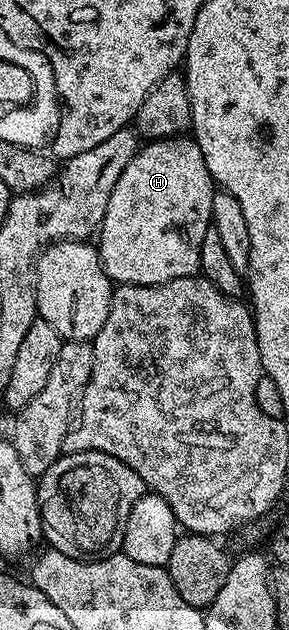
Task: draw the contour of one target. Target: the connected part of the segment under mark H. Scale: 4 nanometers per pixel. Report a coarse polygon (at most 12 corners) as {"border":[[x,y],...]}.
{"border":[[195,139],[145,142],[100,222],[113,284],[197,274],[212,222]]}

